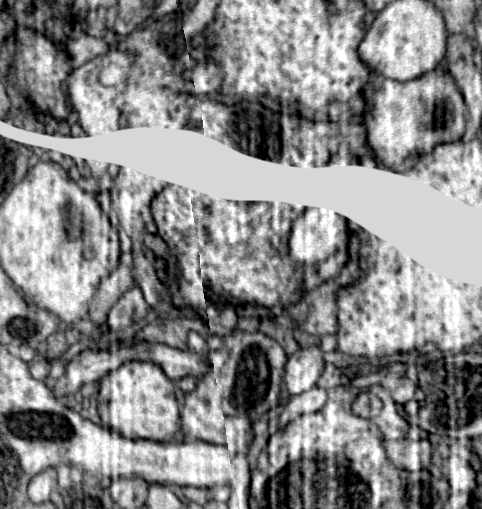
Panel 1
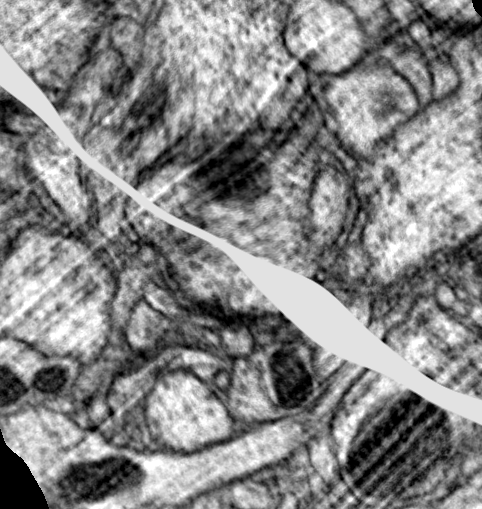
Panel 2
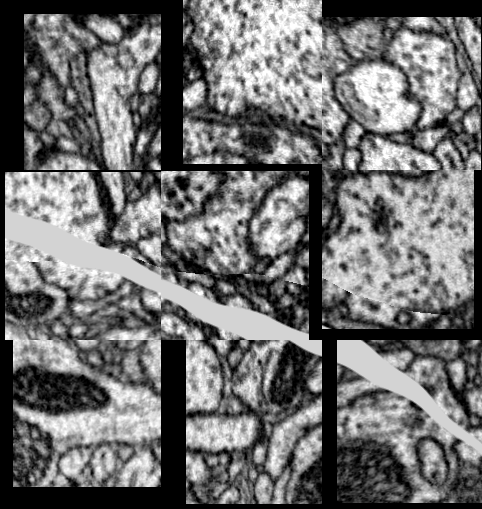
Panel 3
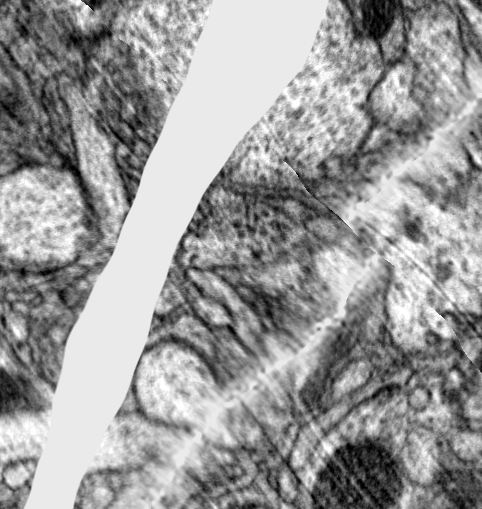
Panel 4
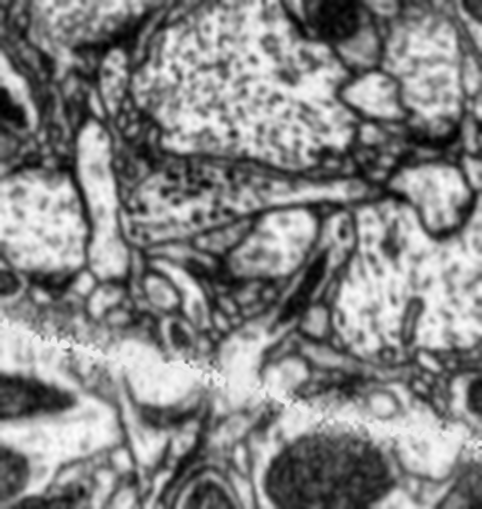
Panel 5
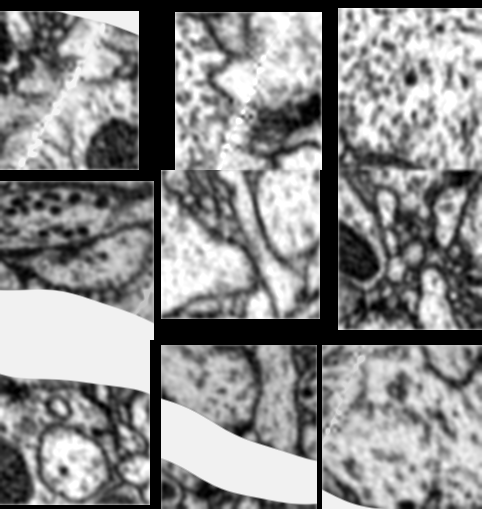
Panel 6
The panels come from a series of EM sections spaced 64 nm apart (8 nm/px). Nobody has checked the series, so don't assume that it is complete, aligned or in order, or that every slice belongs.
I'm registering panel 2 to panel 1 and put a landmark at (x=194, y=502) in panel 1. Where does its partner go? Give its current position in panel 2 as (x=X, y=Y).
(x=280, y=479)

